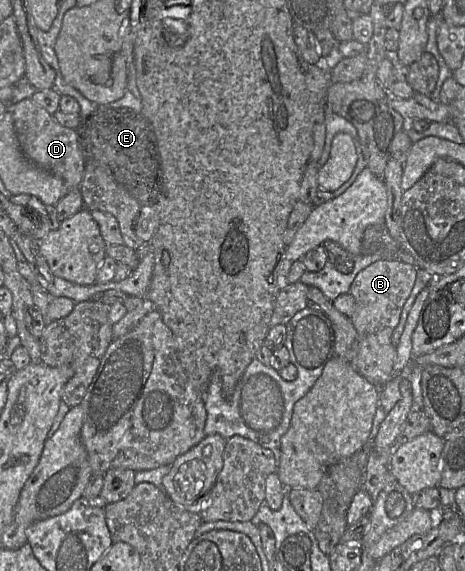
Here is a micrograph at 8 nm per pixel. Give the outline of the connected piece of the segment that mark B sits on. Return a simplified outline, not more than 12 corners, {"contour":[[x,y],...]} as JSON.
{"contour":[[417,269],[360,271],[349,290],[353,367],[378,388],[396,376],[392,335]]}

